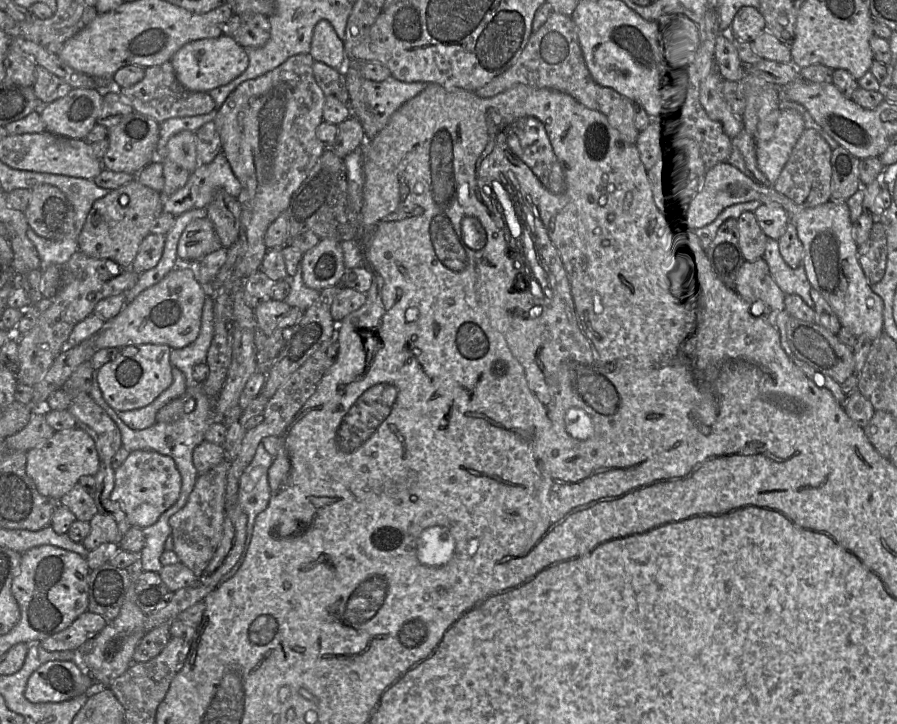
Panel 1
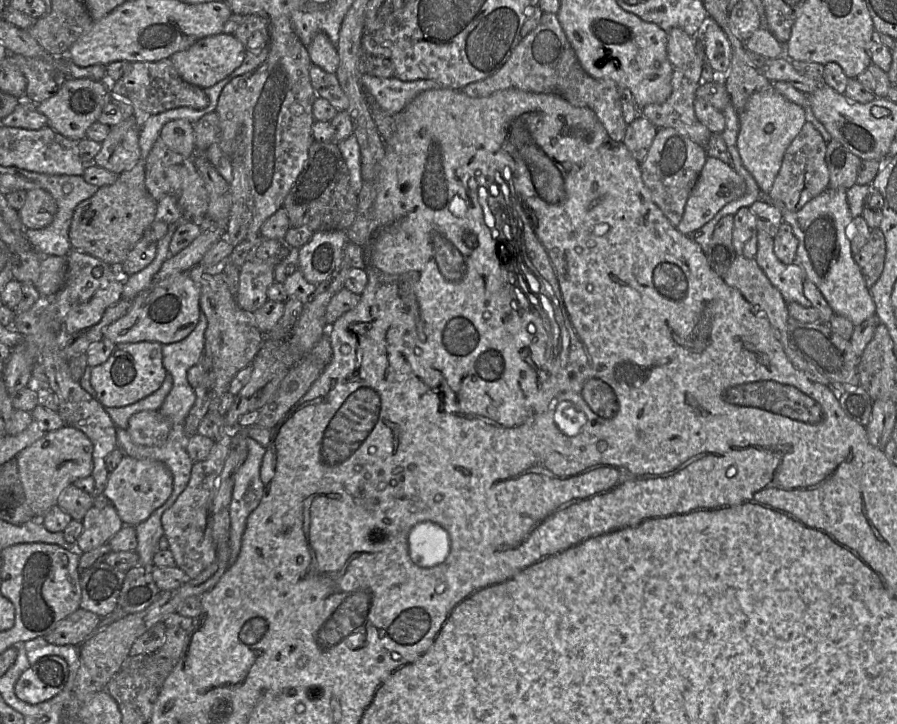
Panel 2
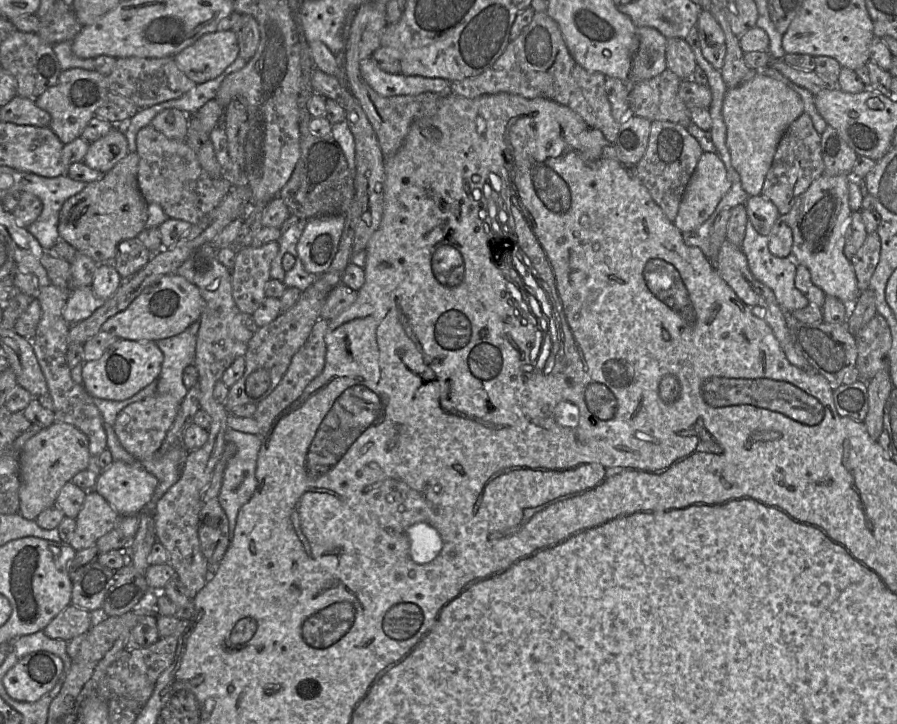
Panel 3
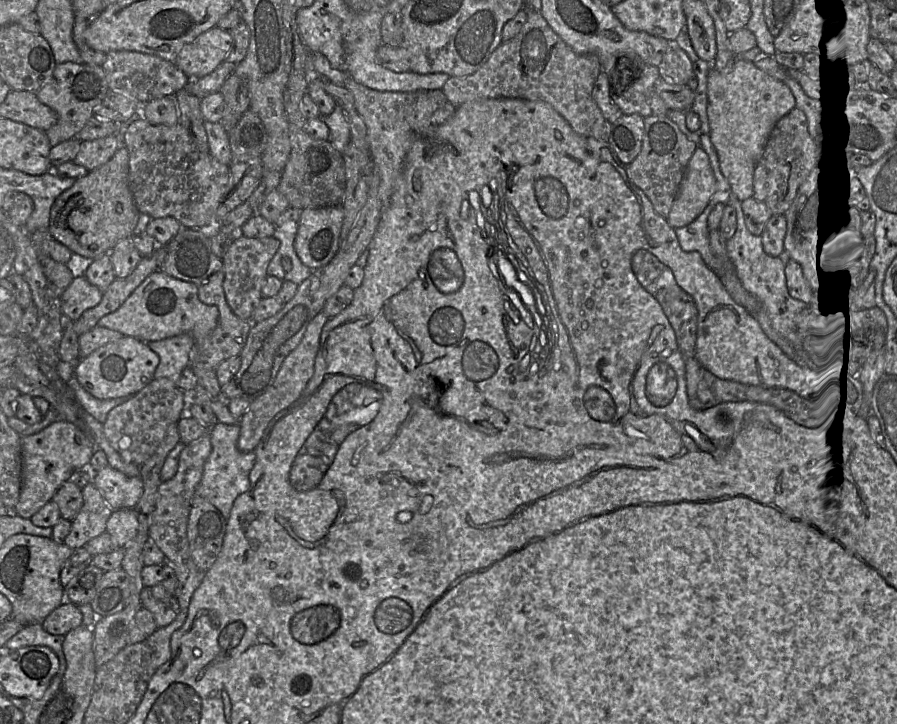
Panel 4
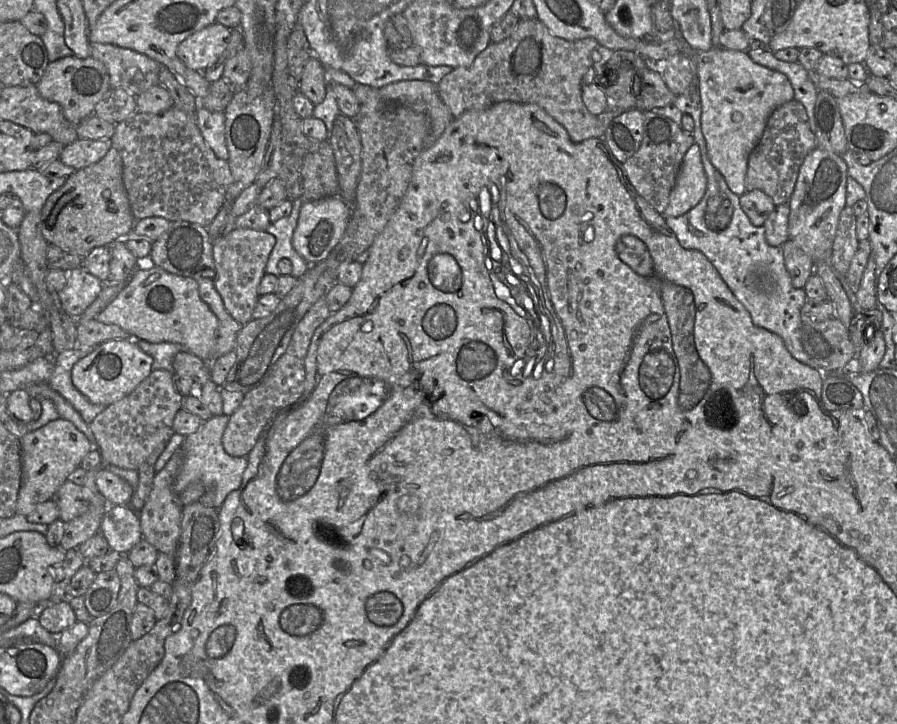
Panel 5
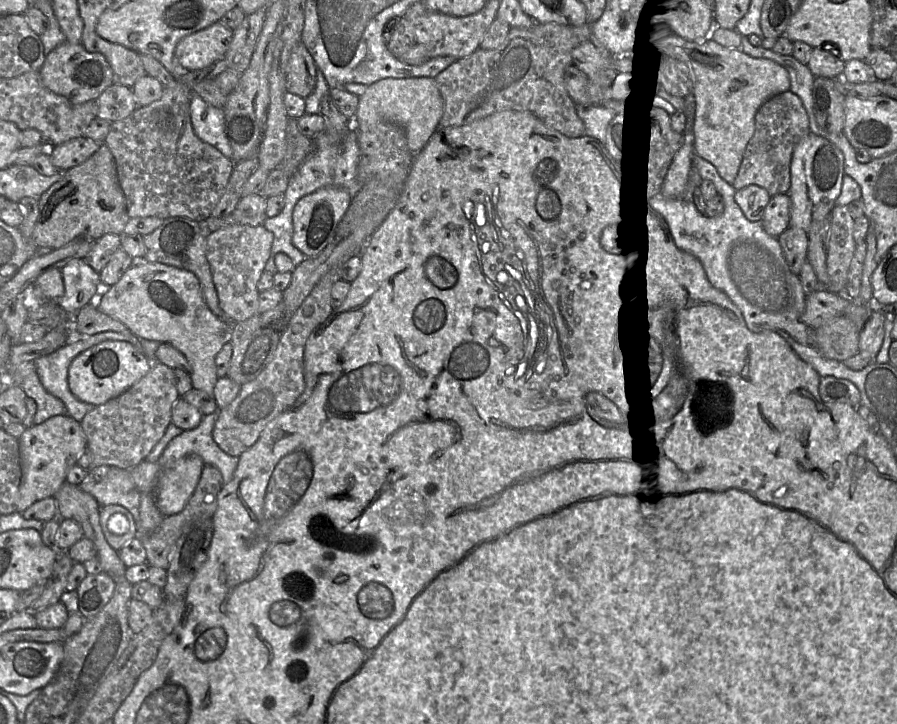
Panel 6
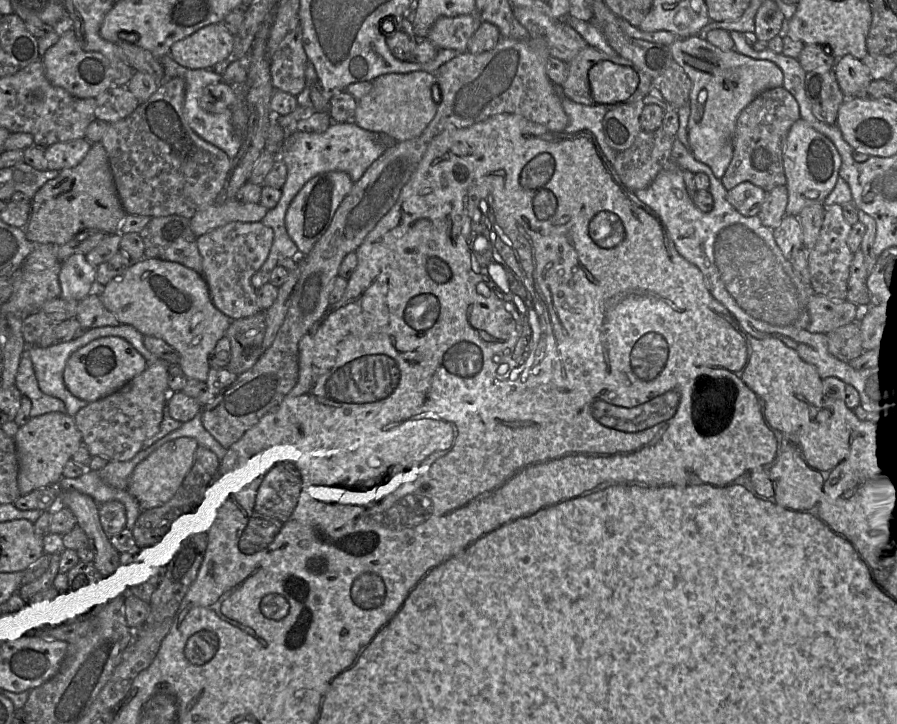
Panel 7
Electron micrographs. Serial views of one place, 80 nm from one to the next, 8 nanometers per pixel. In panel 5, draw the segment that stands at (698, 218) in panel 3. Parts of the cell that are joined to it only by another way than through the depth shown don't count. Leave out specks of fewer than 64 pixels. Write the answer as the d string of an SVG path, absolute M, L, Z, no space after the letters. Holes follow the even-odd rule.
M695 143L686 152L675 185L669 196L669 203L663 214L678 217L695 207L707 190L707 176L701 160L699 146Z

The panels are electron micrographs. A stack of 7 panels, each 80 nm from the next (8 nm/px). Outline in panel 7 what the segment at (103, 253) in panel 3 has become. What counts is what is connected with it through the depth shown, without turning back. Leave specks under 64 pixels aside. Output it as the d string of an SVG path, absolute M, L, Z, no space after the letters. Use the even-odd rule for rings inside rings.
M101 142L92 143L84 159L75 167L66 168L58 176L46 182L30 203L30 214L24 228L26 236L34 245L56 244L70 241L82 229L96 229L106 234L119 233L119 227L127 213L120 202L107 152Z

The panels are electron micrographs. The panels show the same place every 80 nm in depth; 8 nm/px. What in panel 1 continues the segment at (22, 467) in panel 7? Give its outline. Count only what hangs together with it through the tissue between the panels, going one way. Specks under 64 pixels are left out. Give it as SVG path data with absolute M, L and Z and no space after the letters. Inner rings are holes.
M80 428L55 433L26 452L26 473L33 480L38 492L59 500L68 493L82 476L95 476L99 459L93 439Z

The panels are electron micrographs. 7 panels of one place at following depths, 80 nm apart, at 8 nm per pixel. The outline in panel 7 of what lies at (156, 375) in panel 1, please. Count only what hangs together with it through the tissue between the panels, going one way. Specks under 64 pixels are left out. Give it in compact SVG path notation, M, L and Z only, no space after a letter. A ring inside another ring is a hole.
M110 336L93 340L75 351L66 362L63 380L75 397L94 402L118 391L147 368L144 357L128 341Z

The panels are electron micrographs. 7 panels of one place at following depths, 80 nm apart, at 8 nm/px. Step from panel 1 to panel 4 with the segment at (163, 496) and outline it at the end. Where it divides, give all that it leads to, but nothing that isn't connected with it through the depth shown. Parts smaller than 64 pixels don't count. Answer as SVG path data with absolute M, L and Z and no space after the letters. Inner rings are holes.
M109 466L95 473L92 478L113 511L135 509L143 494L141 477L127 476Z

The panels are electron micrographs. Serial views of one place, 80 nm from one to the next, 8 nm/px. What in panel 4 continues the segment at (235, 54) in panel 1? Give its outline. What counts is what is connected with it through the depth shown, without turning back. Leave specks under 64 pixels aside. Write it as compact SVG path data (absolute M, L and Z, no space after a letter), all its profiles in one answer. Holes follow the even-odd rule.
M215 26L180 50L176 65L190 78L200 79L218 68L233 47L230 30Z

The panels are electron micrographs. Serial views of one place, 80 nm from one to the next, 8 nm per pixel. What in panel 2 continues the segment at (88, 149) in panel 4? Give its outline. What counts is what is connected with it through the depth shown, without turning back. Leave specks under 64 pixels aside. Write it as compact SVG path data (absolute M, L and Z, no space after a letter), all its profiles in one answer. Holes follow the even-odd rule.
M134 112L131 117L110 127L92 163L118 175L132 169L141 159L139 135L149 116L144 112Z

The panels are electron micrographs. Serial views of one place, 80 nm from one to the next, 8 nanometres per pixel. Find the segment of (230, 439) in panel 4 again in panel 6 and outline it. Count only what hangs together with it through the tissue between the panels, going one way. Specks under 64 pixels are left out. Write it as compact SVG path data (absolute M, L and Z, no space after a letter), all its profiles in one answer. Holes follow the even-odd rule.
M216 411L203 416L196 428L183 431L168 443L158 460L160 473L185 456L198 455L204 465L214 466L220 471L223 485L232 480L239 457L225 453L213 439L212 432L217 415Z

